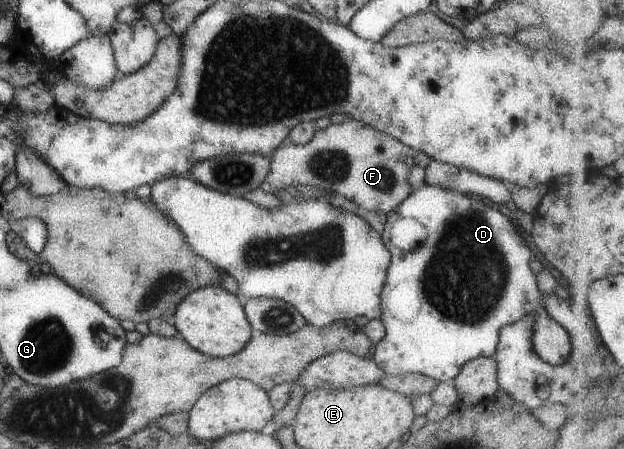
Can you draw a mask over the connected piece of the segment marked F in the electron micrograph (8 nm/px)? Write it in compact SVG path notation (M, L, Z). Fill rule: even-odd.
M348 119L341 124L330 124L324 130L316 129L313 138L305 146L287 144L272 153L270 166L265 179L258 185L264 193L274 194L288 186L311 185L319 190L339 194L355 202L363 210L375 210L387 214L411 192L406 182L409 169L414 166L414 151L383 132L362 124L359 120Z

